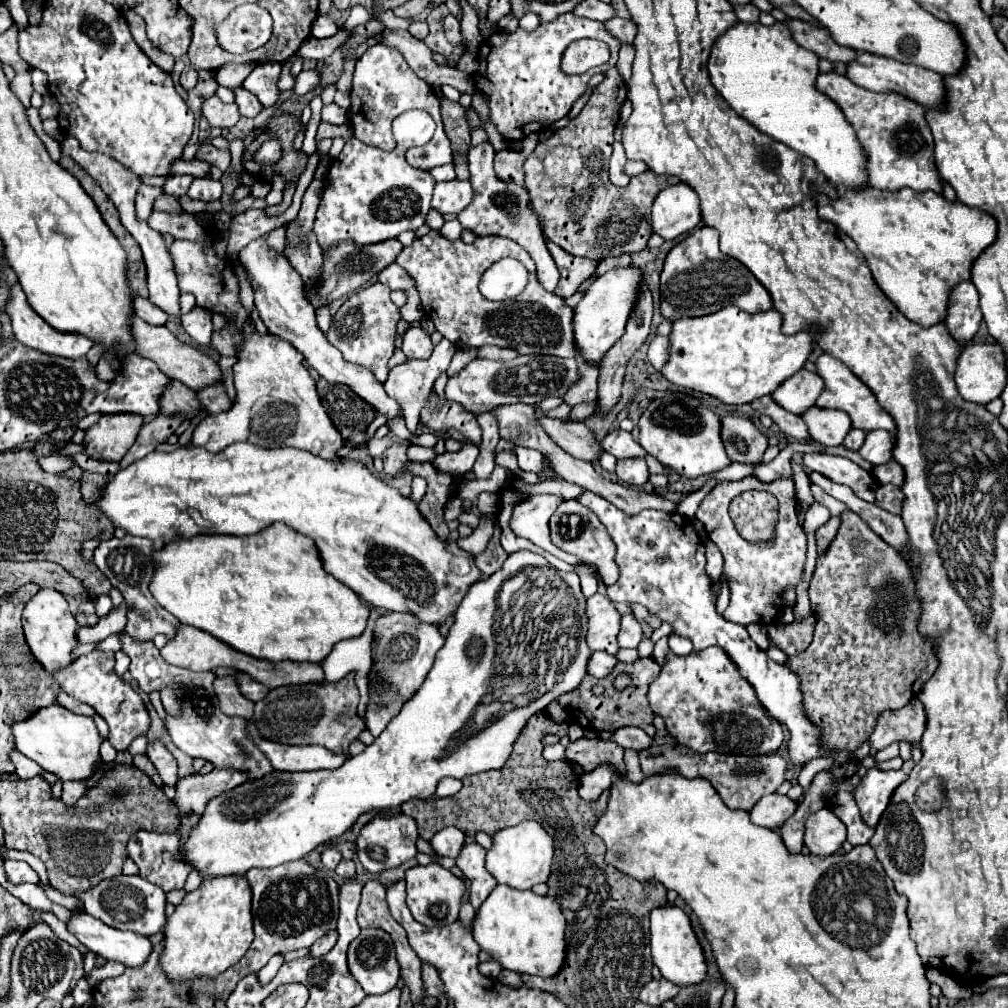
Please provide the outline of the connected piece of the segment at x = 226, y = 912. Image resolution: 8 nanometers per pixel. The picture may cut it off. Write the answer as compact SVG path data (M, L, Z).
M245 876L209 878L185 896L167 918L163 928L165 948L159 956L161 968L169 982L187 982L195 978L217 978L229 966L237 964L253 942L251 888Z

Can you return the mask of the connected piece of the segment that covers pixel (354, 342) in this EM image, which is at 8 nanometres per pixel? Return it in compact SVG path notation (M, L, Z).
M375 282L367 288L359 288L353 292L343 306L333 316L331 330L327 332L327 340L341 350L343 358L353 364L361 364L369 368L379 382L385 382L389 372L389 358L395 350L395 326L401 318L399 308L389 298L391 288L383 286L381 282Z

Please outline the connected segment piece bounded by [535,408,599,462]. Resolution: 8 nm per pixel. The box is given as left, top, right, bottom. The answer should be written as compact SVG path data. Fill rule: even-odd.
M535 408L535 420L573 458L591 462L599 456L599 444L595 442L591 430L583 422L549 418L545 412L541 412L537 408Z

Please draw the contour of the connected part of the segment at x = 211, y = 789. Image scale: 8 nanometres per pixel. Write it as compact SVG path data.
M211 770L209 774L191 774L179 778L175 784L175 806L179 810L179 818L183 814L195 812L203 814L209 798L217 798L219 794L233 790L235 786L243 784L247 776L241 770Z

